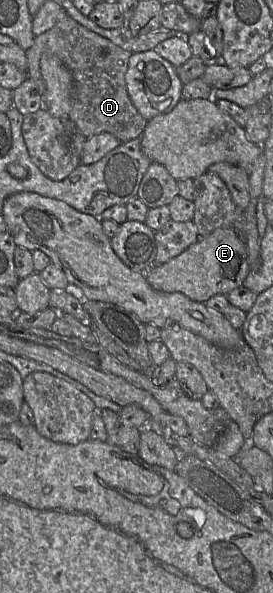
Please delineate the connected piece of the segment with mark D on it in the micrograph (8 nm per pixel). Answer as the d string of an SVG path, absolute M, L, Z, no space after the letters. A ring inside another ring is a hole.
M69 16L59 20L50 30L35 36L33 45L25 51L27 76L40 85L41 97L43 80L40 58L43 53L56 55L71 72L74 92L69 120L75 130L86 138L103 132L110 133L122 143L140 138L148 120L133 105L125 81L129 59L133 53L88 30Z

